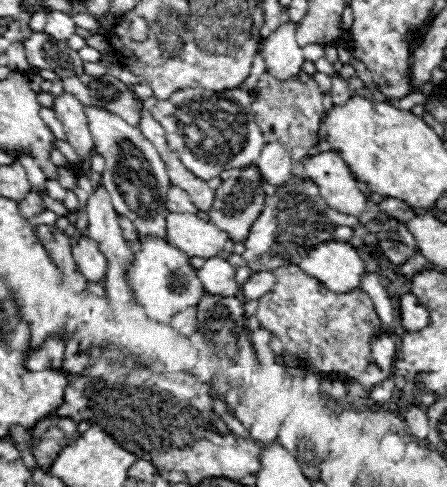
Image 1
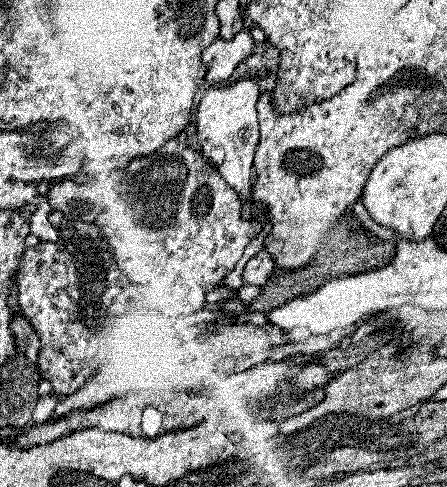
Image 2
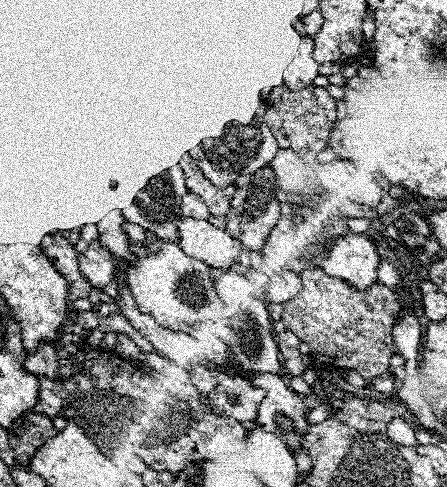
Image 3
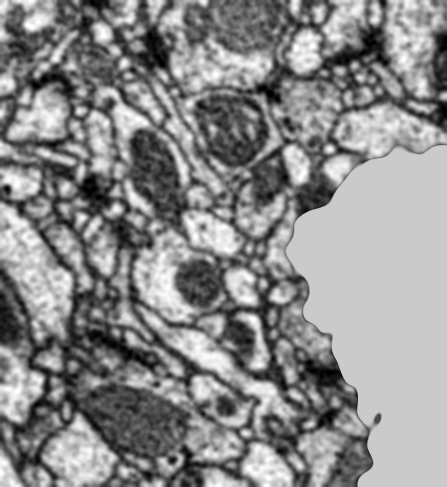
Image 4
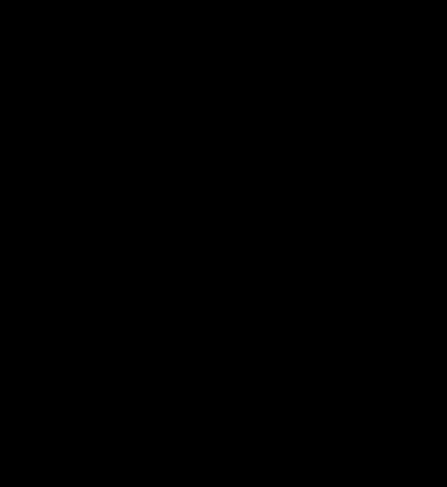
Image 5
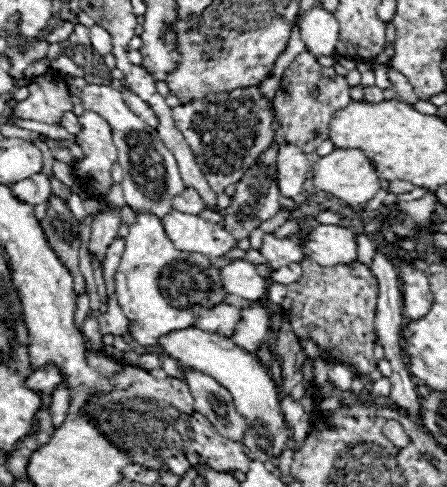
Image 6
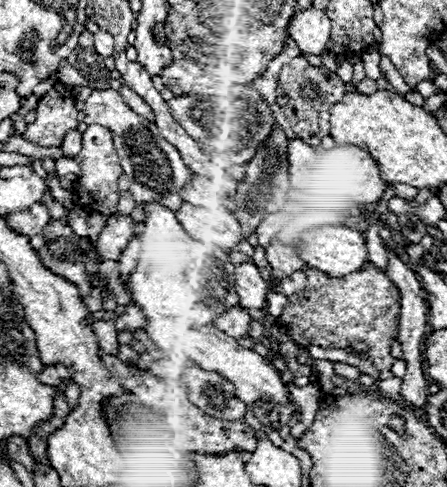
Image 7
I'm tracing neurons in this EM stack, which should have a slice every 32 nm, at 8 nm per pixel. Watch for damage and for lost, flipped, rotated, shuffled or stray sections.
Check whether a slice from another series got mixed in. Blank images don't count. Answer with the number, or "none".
2

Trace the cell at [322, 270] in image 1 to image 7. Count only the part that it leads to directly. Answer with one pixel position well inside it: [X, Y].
[338, 251]

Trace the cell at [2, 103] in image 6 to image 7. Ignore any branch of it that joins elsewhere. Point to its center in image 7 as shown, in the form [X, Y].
[4, 130]

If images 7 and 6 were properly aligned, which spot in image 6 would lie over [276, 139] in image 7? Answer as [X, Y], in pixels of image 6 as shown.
[268, 151]

